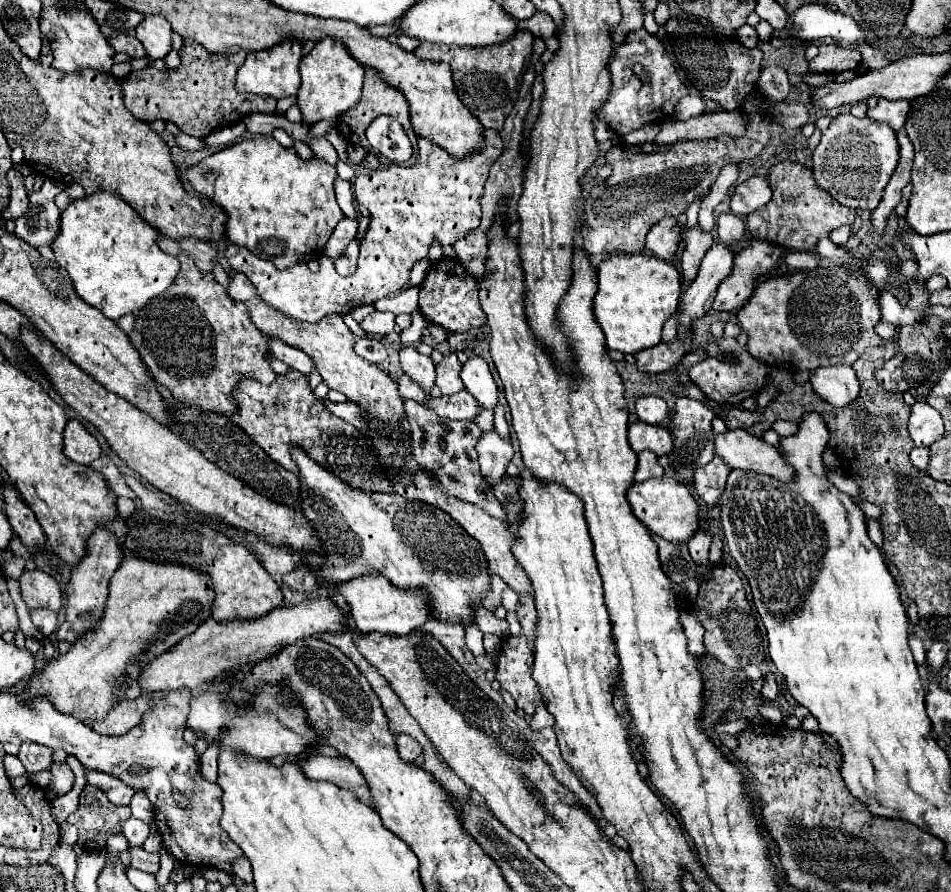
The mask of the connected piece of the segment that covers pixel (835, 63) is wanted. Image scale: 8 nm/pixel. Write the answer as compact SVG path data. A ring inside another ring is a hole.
M819 48L817 58L809 62L809 72L843 72L843 70L857 70L859 52L843 52L843 48Z

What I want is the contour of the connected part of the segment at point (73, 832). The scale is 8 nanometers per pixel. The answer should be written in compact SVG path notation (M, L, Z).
M69 822L61 824L61 842L71 844L71 846L77 842L77 828L73 824L69 824Z

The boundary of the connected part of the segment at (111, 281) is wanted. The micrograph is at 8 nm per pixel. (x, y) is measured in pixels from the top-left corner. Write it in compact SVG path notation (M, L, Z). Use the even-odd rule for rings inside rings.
M101 192L85 196L81 200L73 200L67 206L67 210L61 212L59 234L51 242L51 250L55 254L57 264L69 272L75 292L87 304L99 308L107 318L117 320L125 314L137 312L151 298L167 290L179 272L179 260L175 256L161 252L155 240L157 240L157 230L151 228L135 210L131 210L127 202L123 202L117 194Z

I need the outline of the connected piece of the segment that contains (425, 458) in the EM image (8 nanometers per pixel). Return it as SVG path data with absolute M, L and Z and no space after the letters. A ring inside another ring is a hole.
M405 400L405 416L411 424L411 436L413 436L413 456L419 466L423 466L431 476L435 476L437 482L441 482L443 492L457 496L465 502L481 506L487 514L495 516L497 520L507 524L507 514L503 512L499 500L495 500L495 494L491 492L491 486L483 480L477 464L477 452L475 444L481 436L481 430L475 422L467 420L445 420L439 418L433 410L423 408L415 400Z

